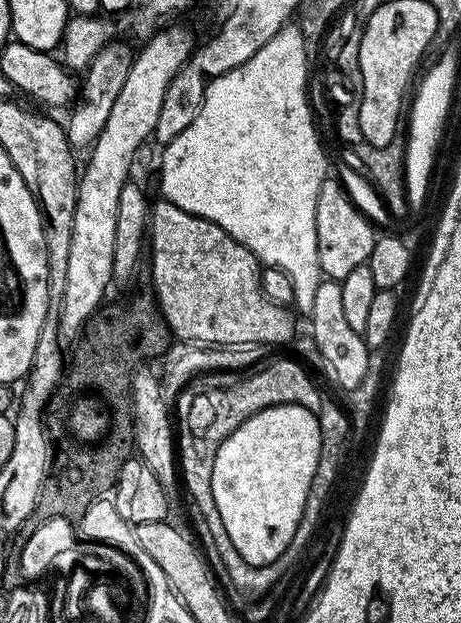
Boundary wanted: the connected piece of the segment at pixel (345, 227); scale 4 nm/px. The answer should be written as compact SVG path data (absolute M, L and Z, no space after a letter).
M328 178L317 194L317 254L319 269L323 271L324 277L341 282L352 270L357 270L357 266L367 263L376 239L377 232L371 229L370 222L355 209L355 204L347 197L346 190L335 181L335 178Z

